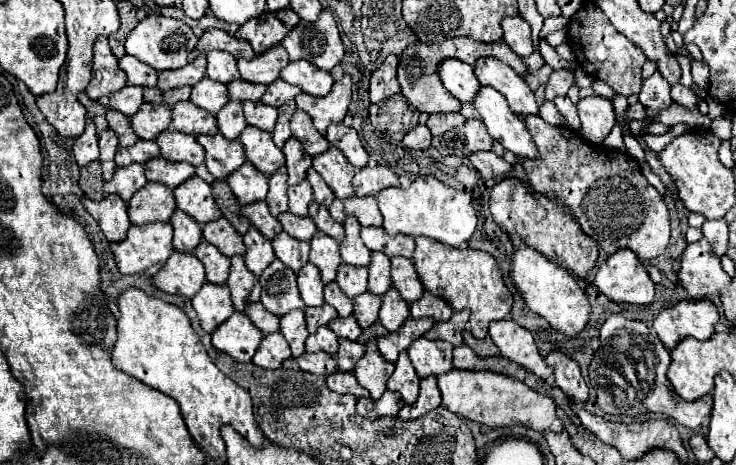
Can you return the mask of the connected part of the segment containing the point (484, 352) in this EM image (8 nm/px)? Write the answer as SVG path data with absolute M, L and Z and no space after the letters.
M463 332L463 338L465 338L465 344L469 348L473 348L479 356L497 356L499 354L499 348L493 344L493 340L487 336L487 338L475 338L471 332Z

